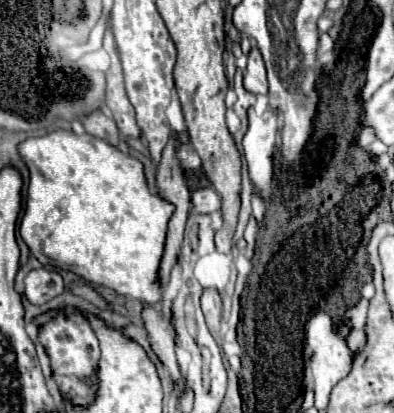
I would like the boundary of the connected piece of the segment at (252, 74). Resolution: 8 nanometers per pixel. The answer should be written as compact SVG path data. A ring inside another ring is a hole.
M252 47L248 55L248 67L244 75L244 87L250 93L266 95L268 93L268 81L266 81L266 67L262 61L262 55L258 53L258 47Z

